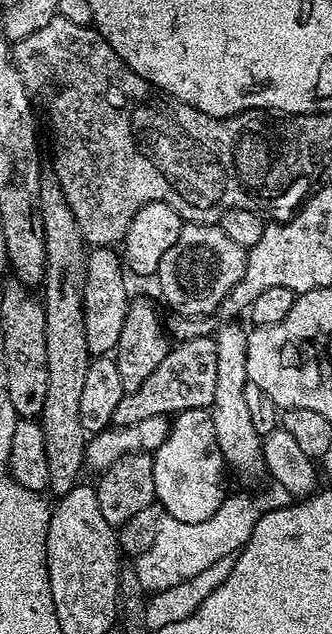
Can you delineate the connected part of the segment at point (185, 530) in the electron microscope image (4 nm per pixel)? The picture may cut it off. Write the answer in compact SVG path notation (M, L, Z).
M272 480L268 484L263 491L253 496L226 496L217 513L194 521L165 513L157 523L157 538L152 548L134 560L138 583L147 593L159 593L195 577L222 557L238 554L251 539L261 516L292 504L293 496L280 482Z

